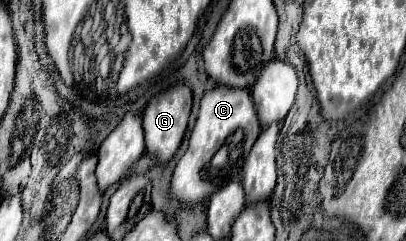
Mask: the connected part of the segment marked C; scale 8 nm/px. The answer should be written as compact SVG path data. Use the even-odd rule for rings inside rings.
M216 86L212 90L208 90L202 100L200 100L200 110L198 110L198 118L196 118L196 126L190 134L190 142L188 142L188 150L184 152L184 156L180 158L180 162L174 168L172 174L172 184L170 184L170 192L186 206L200 202L204 198L208 198L218 186L204 182L202 180L202 172L204 168L210 164L212 156L220 150L220 146L226 142L228 136L232 136L236 130L244 132L244 142L242 142L242 150L250 148L254 144L254 140L260 134L260 122L252 104L252 96L248 90L244 88L228 88L228 86Z

